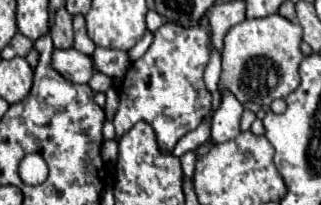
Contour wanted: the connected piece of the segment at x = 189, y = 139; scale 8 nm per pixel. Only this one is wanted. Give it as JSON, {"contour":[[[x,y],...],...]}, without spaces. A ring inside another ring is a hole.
{"contour":[[[204,118],[204,122],[202,122],[196,130],[188,132],[184,138],[178,140],[178,144],[176,144],[176,148],[172,150],[172,154],[174,154],[174,156],[182,156],[182,154],[186,154],[188,150],[194,150],[194,148],[198,148],[200,144],[204,144],[208,138],[210,138],[210,118]]]}

